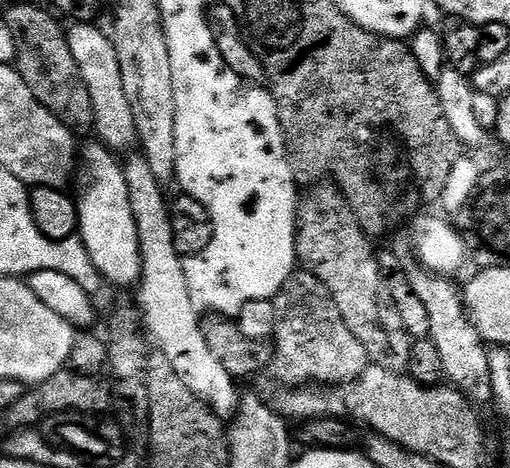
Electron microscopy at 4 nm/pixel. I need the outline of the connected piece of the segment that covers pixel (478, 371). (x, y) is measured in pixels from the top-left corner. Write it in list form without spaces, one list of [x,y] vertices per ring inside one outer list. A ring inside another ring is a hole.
[[[419,270],[420,272],[412,272],[410,279],[412,281],[412,289],[414,294],[418,294],[418,298],[422,298],[426,310],[430,313],[430,330],[428,336],[432,340],[434,346],[438,348],[440,358],[442,358],[442,370],[447,381],[455,388],[459,389],[472,403],[483,406],[493,401],[493,386],[490,384],[490,358],[488,357],[490,348],[484,343],[484,339],[478,334],[478,330],[472,325],[464,310],[464,298],[462,295],[461,285],[455,284],[455,279],[445,278],[439,274],[433,274],[427,270]]]

